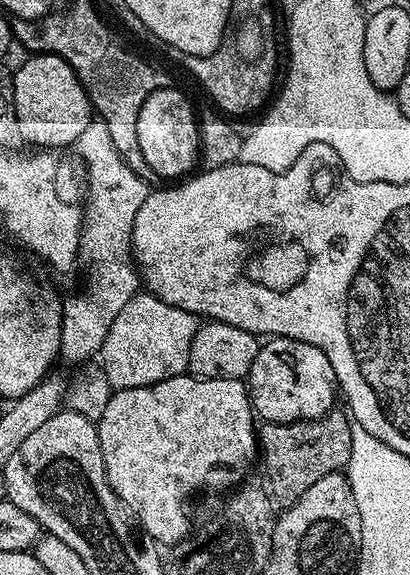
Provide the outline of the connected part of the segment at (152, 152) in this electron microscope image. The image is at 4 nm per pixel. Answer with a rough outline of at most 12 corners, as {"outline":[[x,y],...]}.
{"outline":[[169,85],[138,113],[138,145],[164,181],[195,172],[197,112]]}

